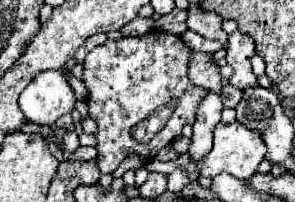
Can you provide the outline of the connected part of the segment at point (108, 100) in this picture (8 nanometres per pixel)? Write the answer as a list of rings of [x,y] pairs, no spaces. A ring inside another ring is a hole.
[[[149,31],[143,37],[121,37],[117,41],[107,39],[103,45],[87,53],[83,61],[83,83],[87,87],[89,115],[97,123],[95,147],[99,153],[97,163],[103,173],[113,173],[131,153],[145,159],[155,157],[159,149],[181,135],[185,125],[195,123],[197,103],[201,101],[201,95],[205,95],[205,89],[193,85],[187,77],[189,55],[191,49],[181,37],[163,31]],[[173,99],[177,99],[177,105],[163,131],[147,141],[147,145],[135,141],[129,133],[131,127],[147,119],[159,105],[167,105]]]

